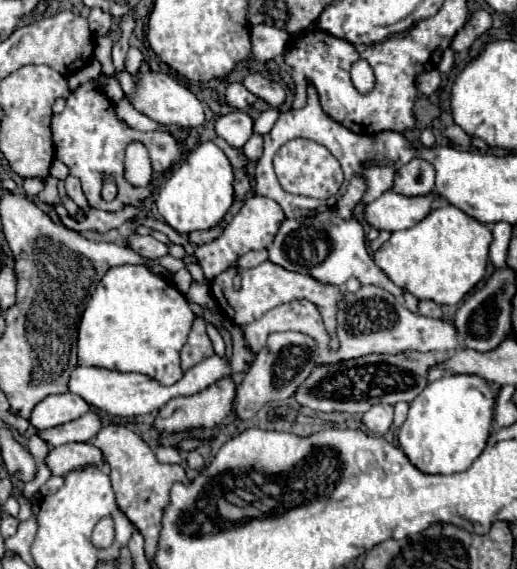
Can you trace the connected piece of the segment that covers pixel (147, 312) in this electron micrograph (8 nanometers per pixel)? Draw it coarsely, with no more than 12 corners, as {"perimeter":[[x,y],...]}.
{"perimeter":[[116,266],[78,328],[78,364],[182,378],[194,314],[170,280]]}

